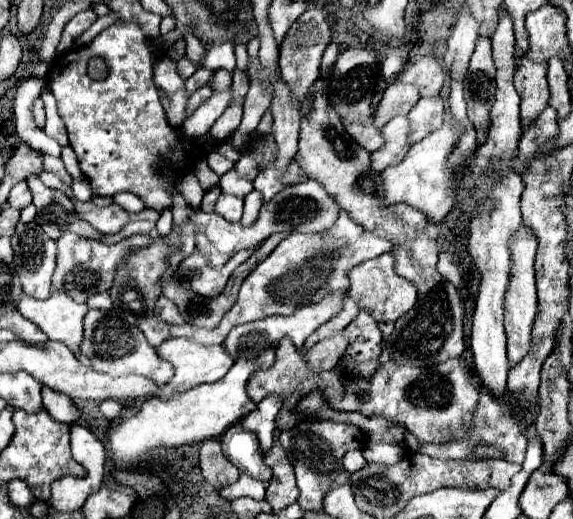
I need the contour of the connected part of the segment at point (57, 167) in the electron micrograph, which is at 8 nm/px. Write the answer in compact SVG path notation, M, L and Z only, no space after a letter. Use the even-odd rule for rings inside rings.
M43 154L43 168L46 172L58 174L60 180L64 180L66 186L72 186L72 176L66 172L66 168L64 168L64 164L62 164L62 160L59 157Z

